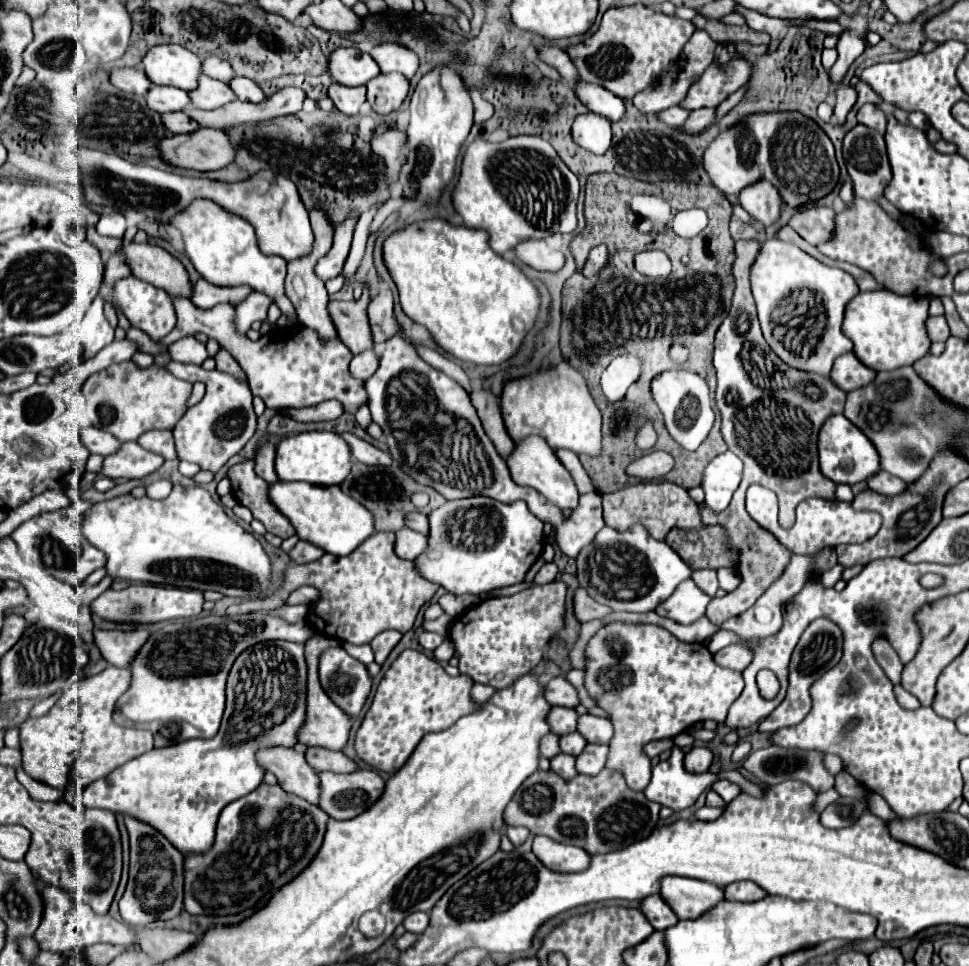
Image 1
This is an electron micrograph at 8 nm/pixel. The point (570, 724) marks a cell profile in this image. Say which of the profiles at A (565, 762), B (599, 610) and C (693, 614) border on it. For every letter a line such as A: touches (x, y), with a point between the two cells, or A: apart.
A: apart
B: apart
C: apart

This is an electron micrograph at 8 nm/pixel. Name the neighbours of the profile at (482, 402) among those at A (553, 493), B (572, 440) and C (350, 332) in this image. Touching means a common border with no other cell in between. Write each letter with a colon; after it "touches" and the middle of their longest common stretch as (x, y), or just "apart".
A: touches (511, 452)
B: touches (503, 423)
C: apart

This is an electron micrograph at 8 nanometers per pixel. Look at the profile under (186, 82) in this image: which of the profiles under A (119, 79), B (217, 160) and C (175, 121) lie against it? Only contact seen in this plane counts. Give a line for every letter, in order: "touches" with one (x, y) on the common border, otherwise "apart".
A: touches (147, 75)
B: apart
C: apart

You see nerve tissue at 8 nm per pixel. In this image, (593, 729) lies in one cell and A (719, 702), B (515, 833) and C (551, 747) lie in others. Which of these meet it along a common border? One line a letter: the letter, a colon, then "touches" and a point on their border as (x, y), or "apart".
A: touches (613, 730)
B: apart
C: apart

